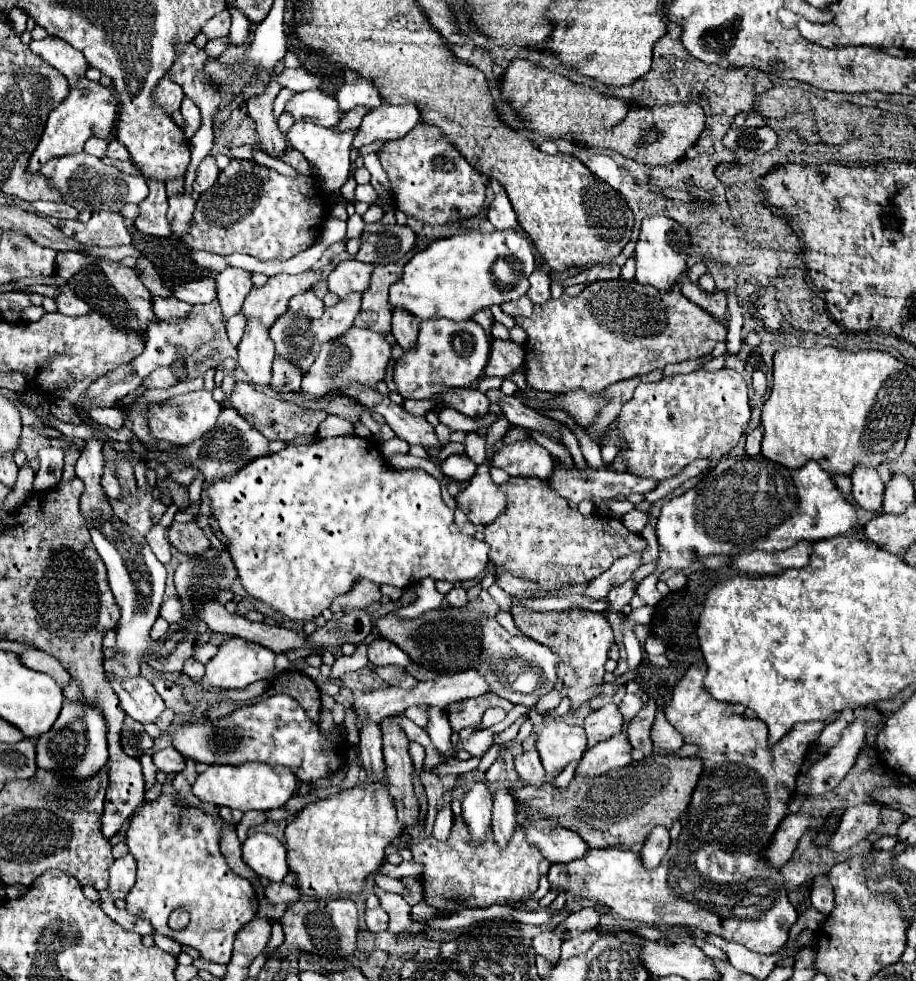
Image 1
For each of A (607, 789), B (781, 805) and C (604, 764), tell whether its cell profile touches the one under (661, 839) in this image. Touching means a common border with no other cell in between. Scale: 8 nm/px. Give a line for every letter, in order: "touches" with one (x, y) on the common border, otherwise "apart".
A: touches (652, 828)
B: touches (658, 864)
C: apart

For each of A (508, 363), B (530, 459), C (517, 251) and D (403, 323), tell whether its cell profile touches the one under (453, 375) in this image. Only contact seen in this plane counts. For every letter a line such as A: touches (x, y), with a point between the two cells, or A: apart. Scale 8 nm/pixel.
A: touches (488, 356)
B: apart
C: touches (446, 318)
D: touches (416, 337)

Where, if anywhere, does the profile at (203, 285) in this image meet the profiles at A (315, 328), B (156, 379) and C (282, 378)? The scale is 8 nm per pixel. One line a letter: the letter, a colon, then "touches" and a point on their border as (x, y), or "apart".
A: apart
B: apart
C: apart

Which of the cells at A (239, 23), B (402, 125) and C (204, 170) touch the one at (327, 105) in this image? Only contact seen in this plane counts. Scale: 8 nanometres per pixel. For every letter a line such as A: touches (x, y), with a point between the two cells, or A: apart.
A: apart
B: apart
C: apart

